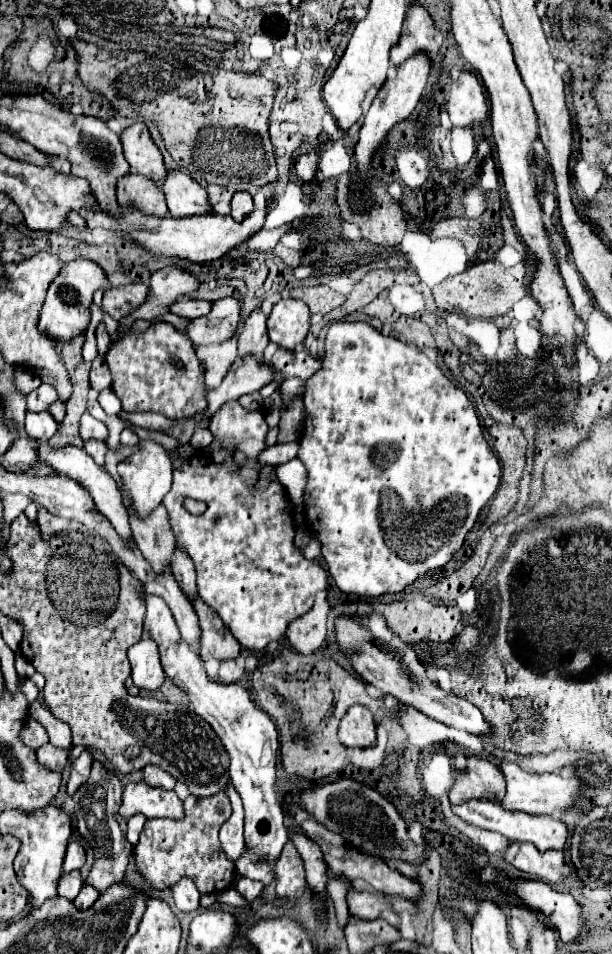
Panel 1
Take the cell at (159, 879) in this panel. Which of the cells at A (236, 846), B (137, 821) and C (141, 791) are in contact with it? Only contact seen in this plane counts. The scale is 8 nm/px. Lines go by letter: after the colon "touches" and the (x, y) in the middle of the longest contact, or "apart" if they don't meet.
A: touches (222, 825)
B: touches (141, 832)
C: touches (171, 818)

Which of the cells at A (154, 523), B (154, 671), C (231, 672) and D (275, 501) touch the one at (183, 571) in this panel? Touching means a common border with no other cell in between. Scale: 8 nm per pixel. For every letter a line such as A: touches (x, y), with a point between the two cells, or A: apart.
A: touches (173, 558)
B: apart
C: apart
D: touches (194, 568)

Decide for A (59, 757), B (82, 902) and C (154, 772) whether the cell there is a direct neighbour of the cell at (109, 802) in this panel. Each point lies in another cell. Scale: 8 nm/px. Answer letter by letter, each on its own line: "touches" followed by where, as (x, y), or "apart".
A: apart
B: touches (93, 887)
C: apart

